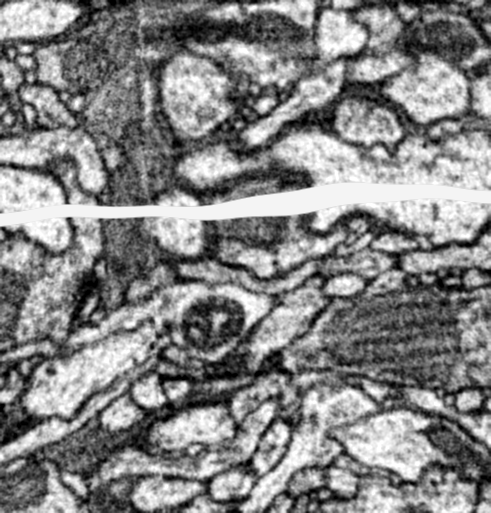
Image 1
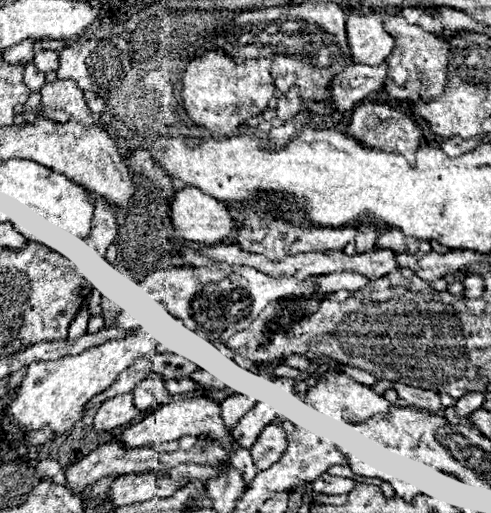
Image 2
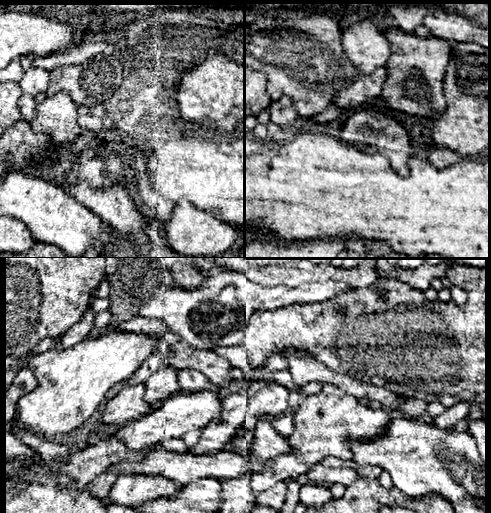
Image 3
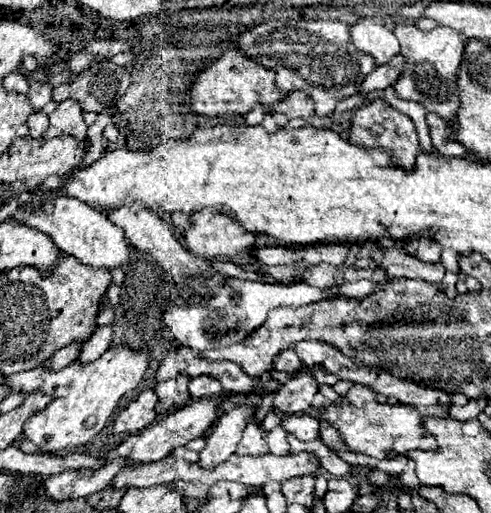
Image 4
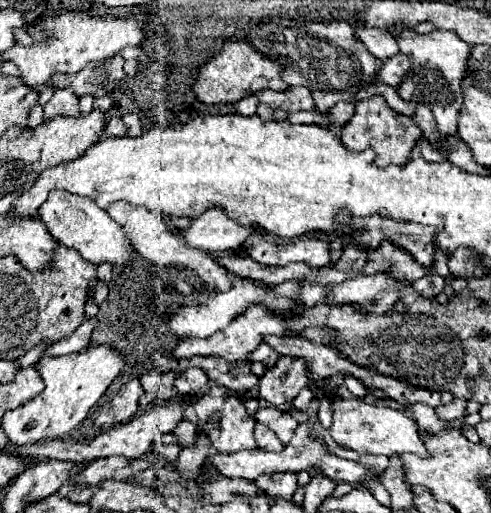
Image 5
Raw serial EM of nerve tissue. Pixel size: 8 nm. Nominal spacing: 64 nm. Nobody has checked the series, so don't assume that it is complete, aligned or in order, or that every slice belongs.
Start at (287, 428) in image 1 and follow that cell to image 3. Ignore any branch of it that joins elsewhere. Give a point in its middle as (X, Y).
(267, 444)

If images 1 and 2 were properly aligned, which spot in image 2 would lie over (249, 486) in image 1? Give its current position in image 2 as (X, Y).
(243, 481)

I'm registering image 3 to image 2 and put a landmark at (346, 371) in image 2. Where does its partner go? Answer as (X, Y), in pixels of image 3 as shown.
(335, 382)

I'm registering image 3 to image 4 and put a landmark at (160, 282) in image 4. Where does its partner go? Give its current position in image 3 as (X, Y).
(154, 275)

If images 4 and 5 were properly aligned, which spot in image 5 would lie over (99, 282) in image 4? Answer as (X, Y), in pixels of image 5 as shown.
(88, 271)

